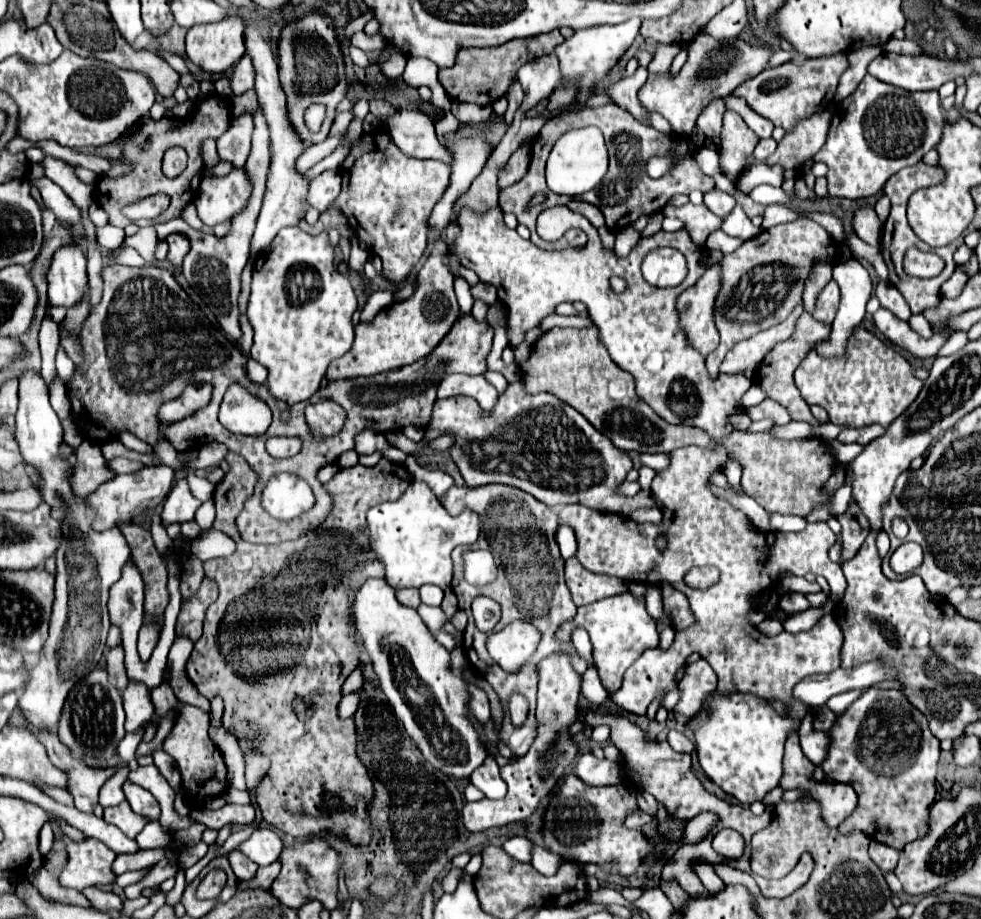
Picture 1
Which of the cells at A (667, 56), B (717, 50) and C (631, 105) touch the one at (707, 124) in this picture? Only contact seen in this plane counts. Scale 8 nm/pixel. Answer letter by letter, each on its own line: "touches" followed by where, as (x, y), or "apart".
A: apart
B: touches (703, 108)
C: apart

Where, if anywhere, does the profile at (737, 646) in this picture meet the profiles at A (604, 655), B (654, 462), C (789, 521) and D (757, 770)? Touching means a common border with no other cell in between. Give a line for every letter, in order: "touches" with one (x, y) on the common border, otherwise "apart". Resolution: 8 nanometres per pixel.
A: touches (628, 667)
B: touches (668, 465)
C: touches (789, 531)
D: touches (742, 692)

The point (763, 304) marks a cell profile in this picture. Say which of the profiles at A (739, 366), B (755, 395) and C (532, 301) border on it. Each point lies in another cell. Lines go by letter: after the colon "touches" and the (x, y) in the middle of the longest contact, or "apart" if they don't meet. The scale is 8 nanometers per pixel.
A: touches (754, 335)
B: apart
C: touches (708, 371)

